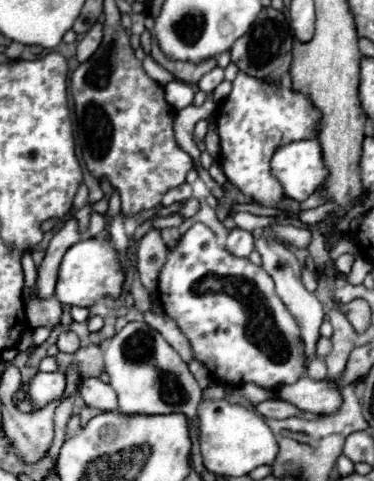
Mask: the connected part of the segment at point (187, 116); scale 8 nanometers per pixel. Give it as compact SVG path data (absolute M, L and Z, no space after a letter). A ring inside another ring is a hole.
M207 95L207 101L205 101L205 105L203 107L195 107L195 105L189 105L189 107L185 107L185 109L181 109L181 111L177 111L177 115L175 115L175 141L177 141L177 145L183 149L183 151L187 151L191 157L193 157L193 161L199 165L199 149L195 147L195 141L193 141L193 129L195 129L195 125L197 125L197 121L201 121L201 119L205 119L207 115L211 115L213 111L215 111L215 101L211 99L211 95Z

